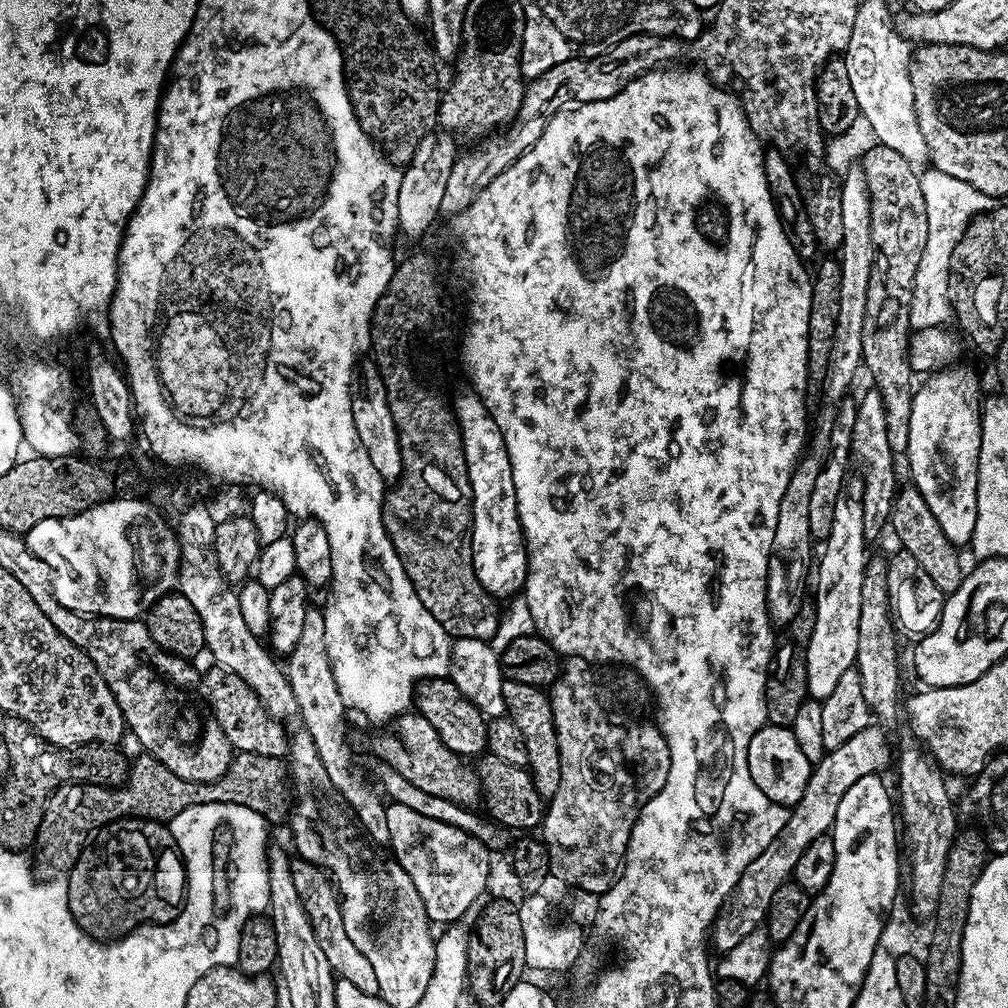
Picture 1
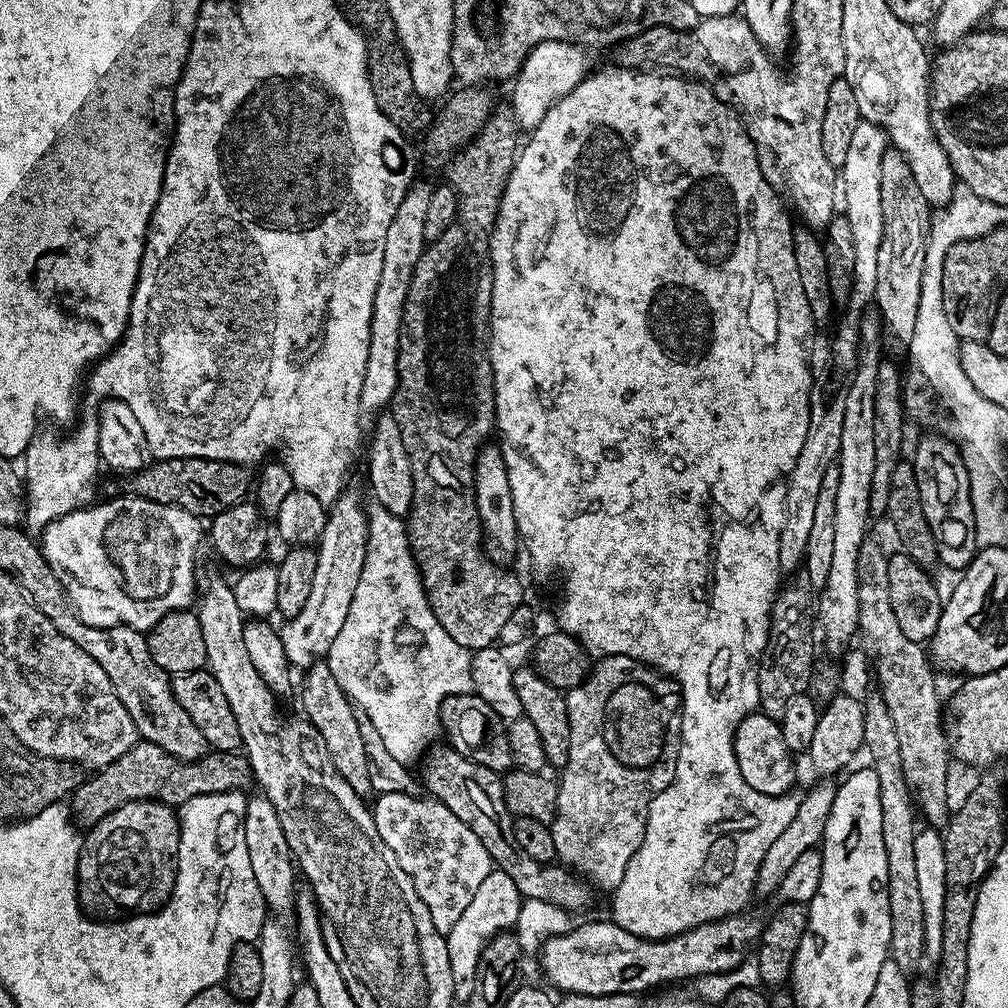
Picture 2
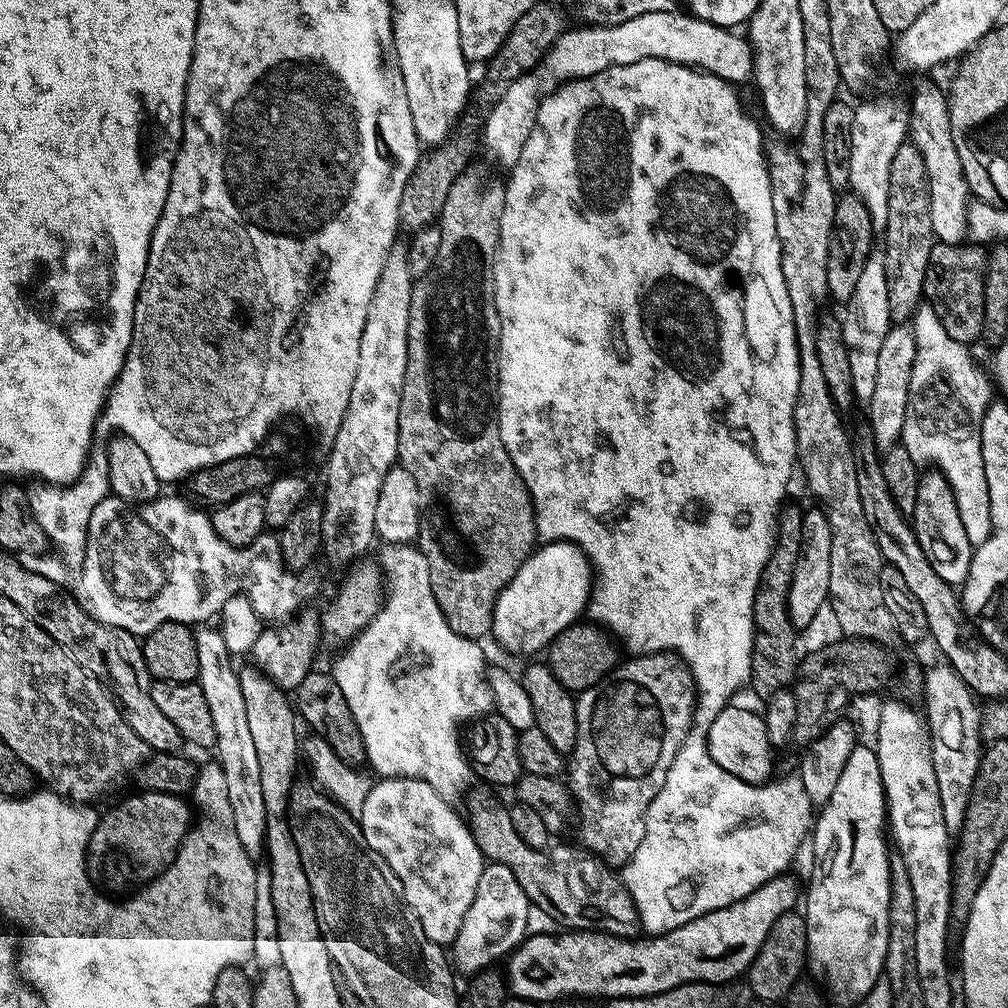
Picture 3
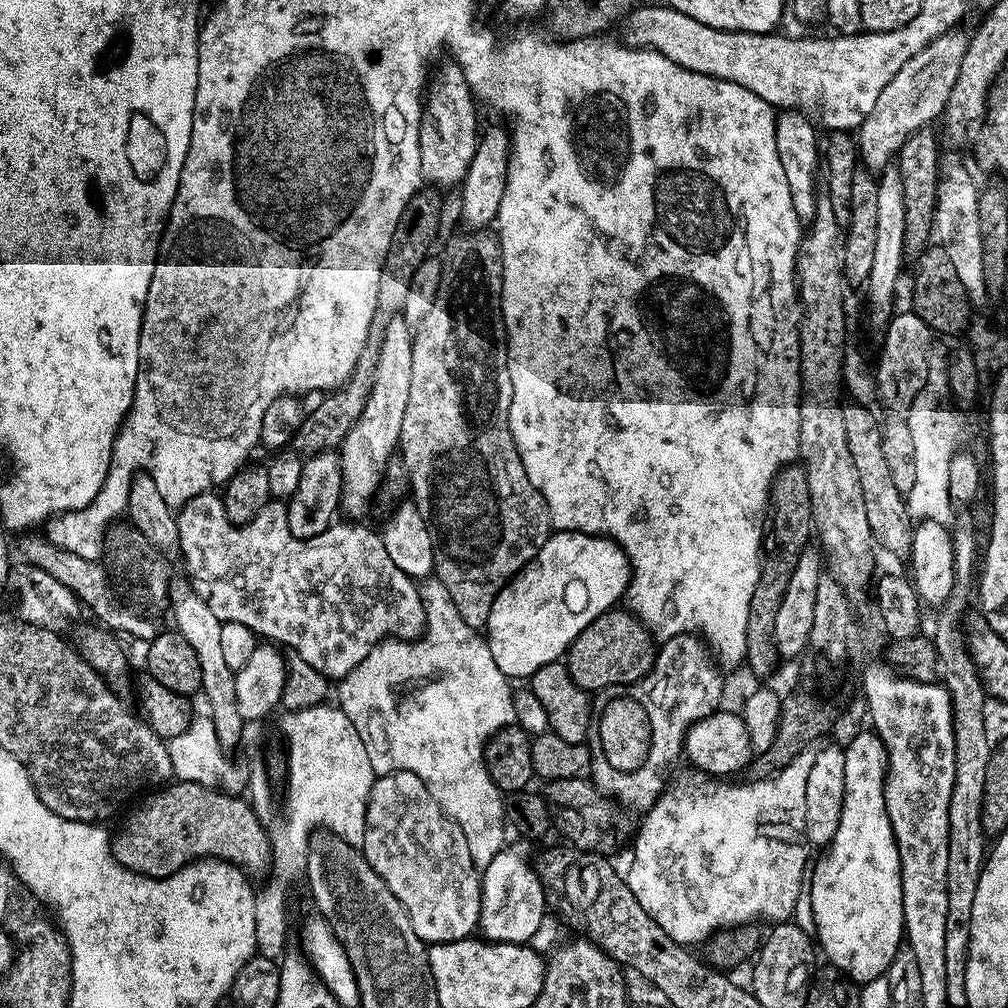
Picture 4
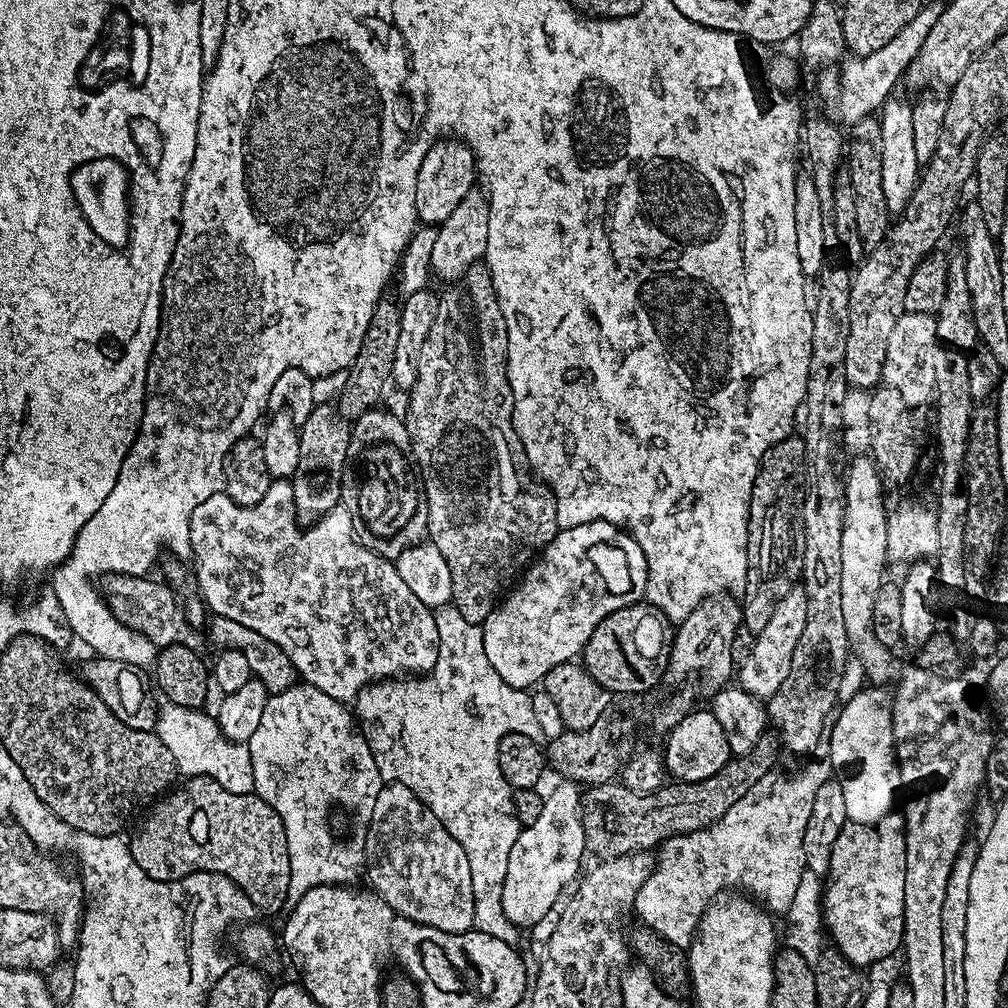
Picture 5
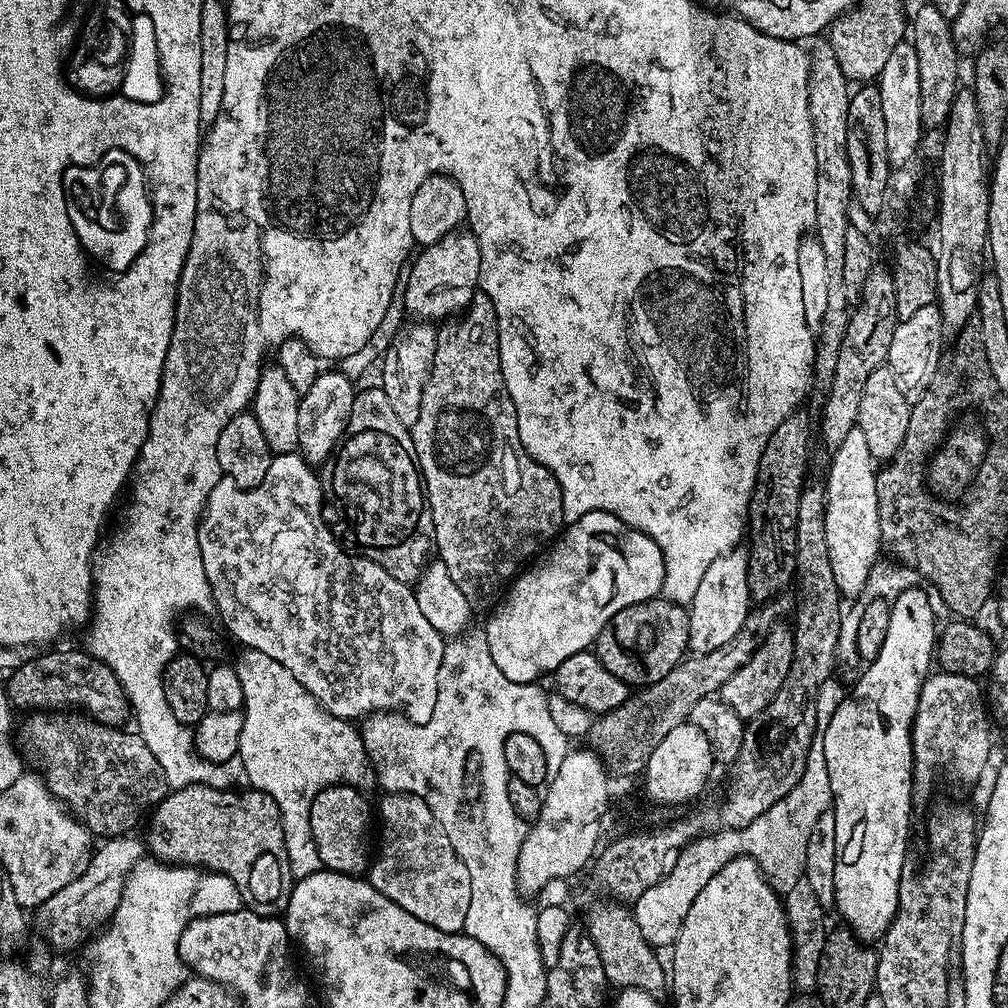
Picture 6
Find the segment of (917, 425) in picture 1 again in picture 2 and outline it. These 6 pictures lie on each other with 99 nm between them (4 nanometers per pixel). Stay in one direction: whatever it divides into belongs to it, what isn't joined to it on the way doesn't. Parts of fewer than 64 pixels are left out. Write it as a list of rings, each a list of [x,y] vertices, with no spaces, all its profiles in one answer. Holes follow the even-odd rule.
[[[933,434],[921,436],[916,444],[916,457],[911,457],[910,463],[918,478],[922,514],[926,514],[926,522],[930,522],[930,530],[936,539],[939,563],[944,563],[948,568],[963,570],[978,551],[968,471],[964,459],[960,457],[960,449],[953,440]]]

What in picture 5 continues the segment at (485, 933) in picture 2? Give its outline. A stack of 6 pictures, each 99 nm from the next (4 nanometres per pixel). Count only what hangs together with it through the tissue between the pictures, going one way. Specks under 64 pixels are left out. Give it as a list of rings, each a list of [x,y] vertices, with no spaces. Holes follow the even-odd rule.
[[[560,782],[552,793],[544,796],[542,814],[538,814],[537,820],[521,827],[514,842],[514,850],[510,850],[510,862],[506,862],[506,878],[502,882],[502,910],[517,929],[531,930],[535,924],[542,922],[542,918],[561,903],[560,895],[563,894],[564,887],[568,883],[571,885],[581,875],[580,863],[583,862],[584,856],[586,857],[581,804],[581,785],[575,782]]]

